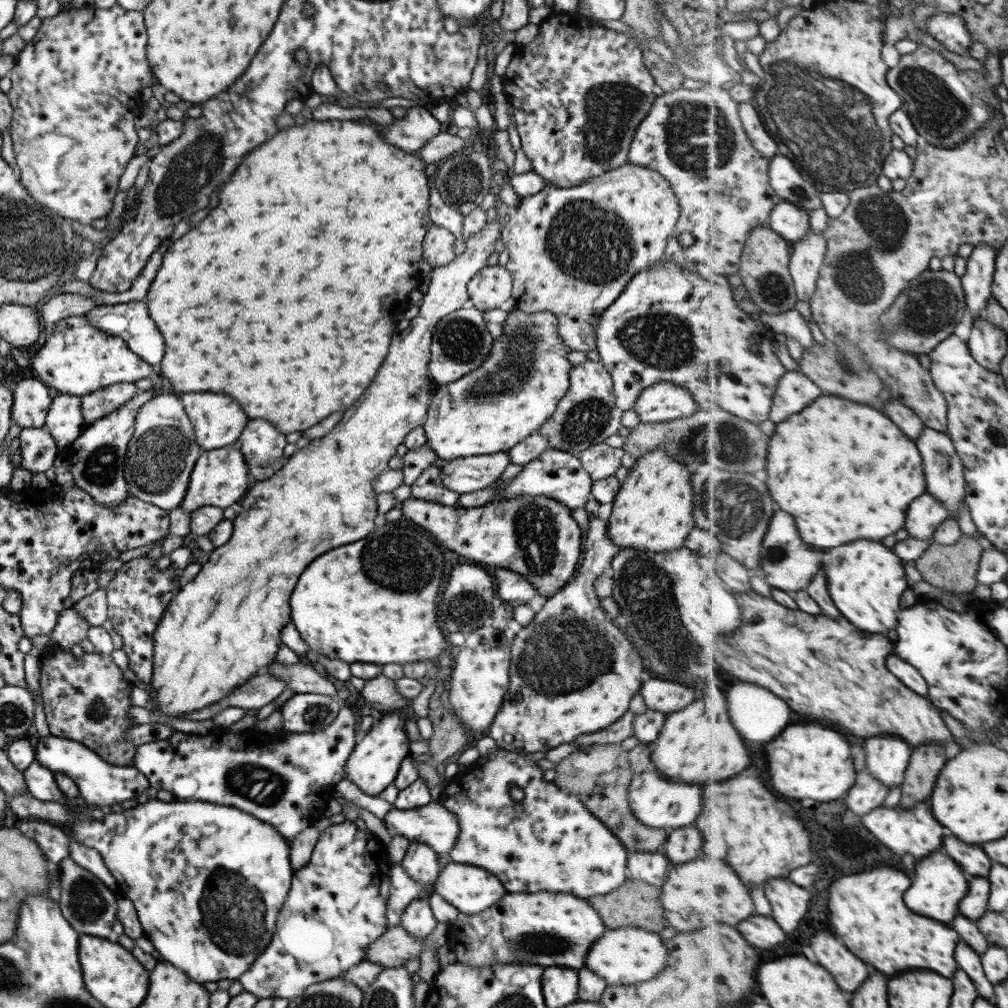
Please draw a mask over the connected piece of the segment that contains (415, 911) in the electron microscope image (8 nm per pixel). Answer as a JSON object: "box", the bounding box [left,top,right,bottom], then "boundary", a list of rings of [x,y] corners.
{"box":[400,899,437,939],"boundary":[[[414,899],[409,902],[401,914],[400,922],[409,934],[419,939],[426,939],[437,925],[428,899]]]}

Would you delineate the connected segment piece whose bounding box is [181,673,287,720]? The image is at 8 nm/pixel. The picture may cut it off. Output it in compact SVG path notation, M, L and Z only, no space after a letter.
M254 675L244 684L236 687L232 692L228 693L222 700L201 708L193 710L181 716L190 720L206 720L212 719L216 712L220 712L229 706L238 706L245 709L261 709L263 706L270 704L277 696L280 696L287 688L287 682L269 675Z

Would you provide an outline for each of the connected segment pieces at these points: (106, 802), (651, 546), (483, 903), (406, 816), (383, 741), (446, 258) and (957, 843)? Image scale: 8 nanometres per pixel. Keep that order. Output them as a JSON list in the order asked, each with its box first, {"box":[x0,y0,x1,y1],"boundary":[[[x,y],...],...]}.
[{"box":[34,734,150,808],"boundary":[[[50,734],[35,740],[34,754],[42,768],[50,772],[62,772],[77,785],[79,794],[88,805],[96,808],[112,807],[126,800],[133,800],[136,796],[144,794],[150,788],[148,780],[134,767],[115,766],[105,762],[90,748],[76,743],[75,740],[64,739]]]},{"box":[608,449,696,553],"boundary":[[[660,449],[636,458],[613,500],[608,540],[620,549],[646,552],[663,553],[684,547],[685,538],[696,527],[691,475],[691,467]]]},{"box":[434,861,506,915],"boundary":[[[454,861],[440,871],[434,892],[465,915],[478,914],[490,908],[506,894],[500,880],[485,868]]]},{"box":[383,802,460,854],"boundary":[[[430,802],[426,806],[412,810],[391,809],[383,820],[386,830],[391,829],[400,836],[405,836],[410,841],[427,844],[437,854],[448,854],[456,844],[460,834],[460,824],[454,812],[450,812],[442,806],[442,802]]]},{"box":[346,711,413,797],"boundary":[[[392,711],[382,715],[382,719],[372,726],[356,744],[350,759],[346,761],[346,778],[354,783],[364,794],[376,797],[383,792],[388,785],[395,782],[400,764],[410,757],[410,742],[405,724],[408,718],[413,717],[410,712]]]},{"box":[422,224,457,268],"boundary":[[[433,224],[427,230],[422,243],[423,260],[431,265],[432,268],[450,264],[456,256],[454,241],[457,237],[448,229]]]},{"box":[946,836,994,876],"boundary":[[[948,836],[946,840],[946,846],[948,854],[956,860],[960,860],[962,868],[970,874],[976,874],[976,876],[988,876],[994,868],[994,860],[986,854],[984,848],[976,846],[976,844],[968,844],[964,840],[960,840],[958,836]]]}]

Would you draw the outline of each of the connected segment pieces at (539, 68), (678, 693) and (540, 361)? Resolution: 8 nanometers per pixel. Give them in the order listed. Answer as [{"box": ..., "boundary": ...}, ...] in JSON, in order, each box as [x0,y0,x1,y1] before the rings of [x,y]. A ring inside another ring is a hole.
[{"box":[501,12,657,188],"boundary":[[[575,12],[553,13],[538,26],[539,31],[535,39],[515,50],[514,58],[512,58],[510,65],[507,66],[505,75],[501,76],[501,81],[504,95],[509,104],[514,108],[514,122],[516,122],[518,134],[521,138],[521,148],[530,159],[532,170],[536,174],[543,176],[547,184],[557,186],[558,188],[570,188],[584,184],[585,180],[600,176],[628,162],[629,148],[637,126],[644,120],[657,97],[652,91],[655,81],[643,63],[642,49],[639,47],[637,40],[632,38],[632,36],[608,29],[607,25],[602,26],[589,17],[576,14]]]},{"box":[639,678,696,714],"boundary":[[[650,678],[648,682],[644,682],[642,688],[639,687],[639,693],[648,709],[666,714],[686,708],[696,696],[688,686],[658,678]]]},{"box":[423,311,573,461],"boundary":[[[548,311],[527,313],[507,312],[506,334],[494,338],[490,354],[476,370],[461,376],[456,382],[441,385],[432,396],[431,405],[423,421],[428,446],[438,458],[447,461],[467,456],[506,452],[554,414],[560,400],[569,389],[569,376],[573,364],[568,360],[565,344],[556,336],[559,320]]]}]

